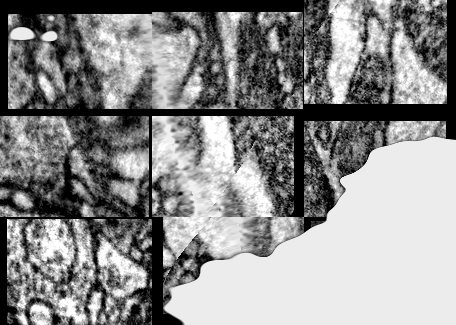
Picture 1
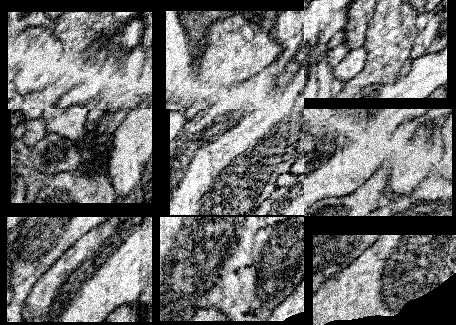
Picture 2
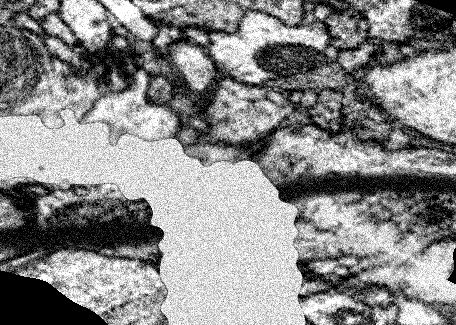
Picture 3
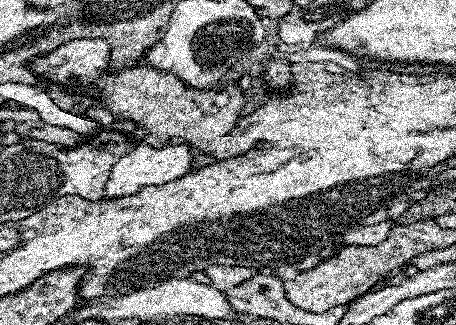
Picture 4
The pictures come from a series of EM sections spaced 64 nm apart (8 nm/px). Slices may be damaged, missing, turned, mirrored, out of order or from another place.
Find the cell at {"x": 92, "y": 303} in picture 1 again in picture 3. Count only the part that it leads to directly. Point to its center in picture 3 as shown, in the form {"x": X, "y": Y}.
{"x": 128, "y": 13}

